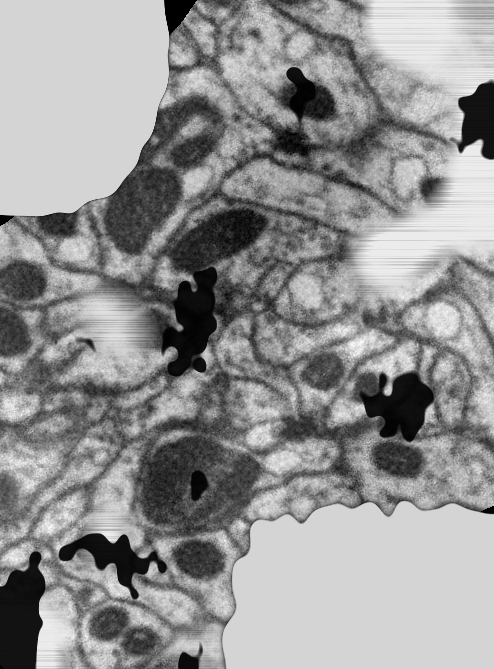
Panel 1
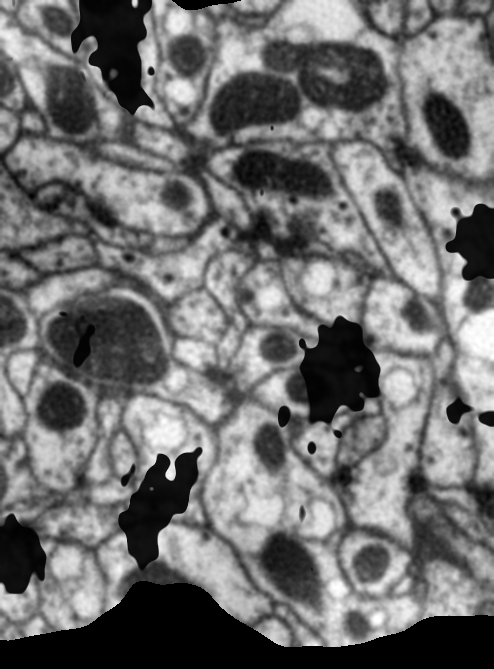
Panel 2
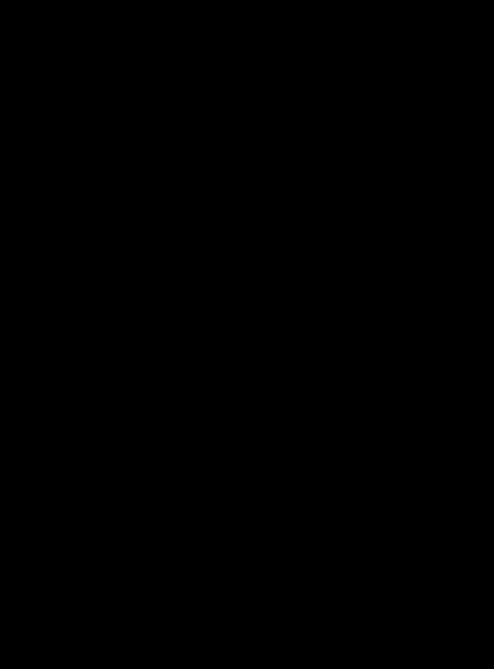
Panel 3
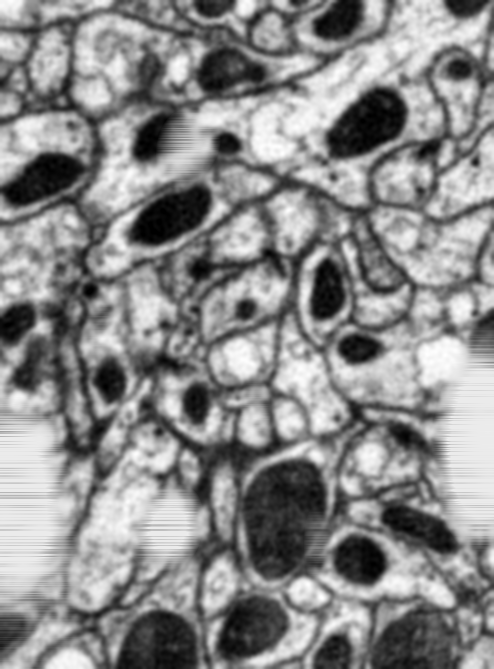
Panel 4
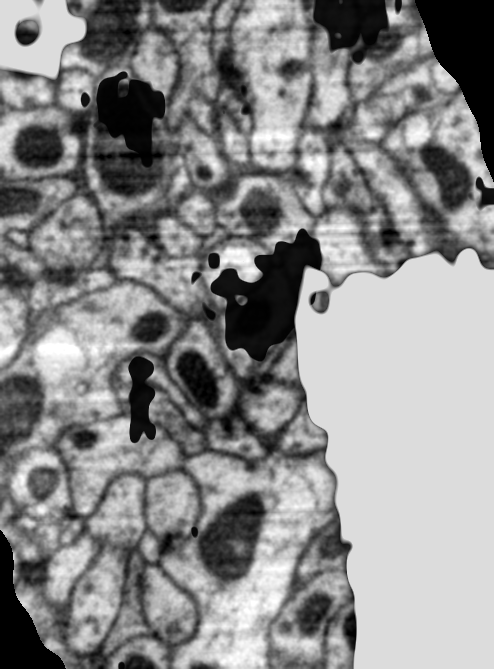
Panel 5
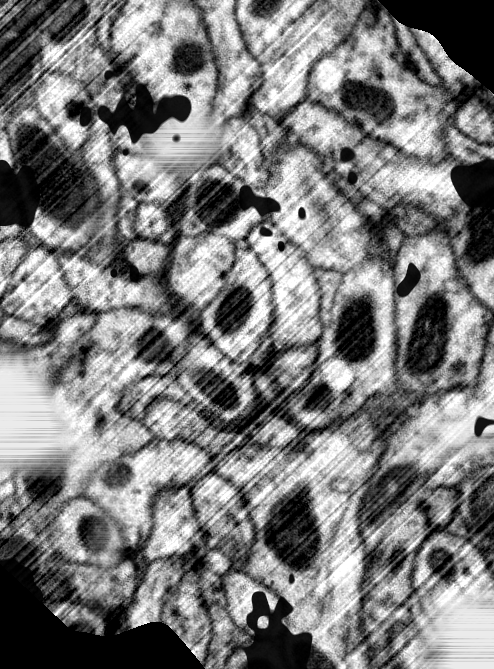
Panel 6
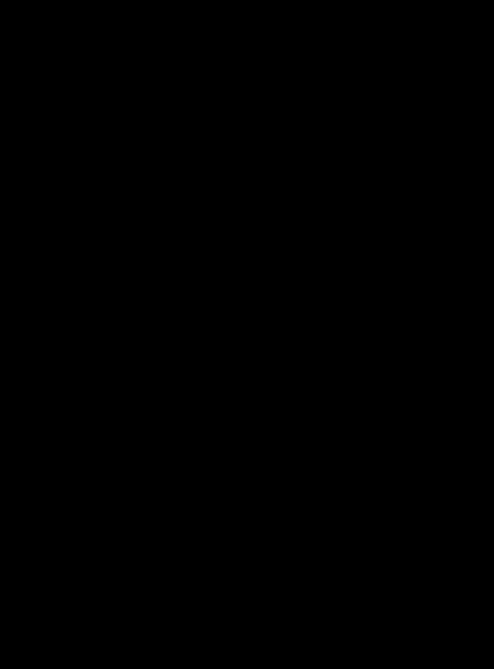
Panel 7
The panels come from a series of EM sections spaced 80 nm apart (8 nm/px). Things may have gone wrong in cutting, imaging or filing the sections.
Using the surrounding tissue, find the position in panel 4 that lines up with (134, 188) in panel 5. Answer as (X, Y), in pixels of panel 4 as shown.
(297, 478)

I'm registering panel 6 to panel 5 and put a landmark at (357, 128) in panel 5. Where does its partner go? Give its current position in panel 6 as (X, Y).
(271, 92)

